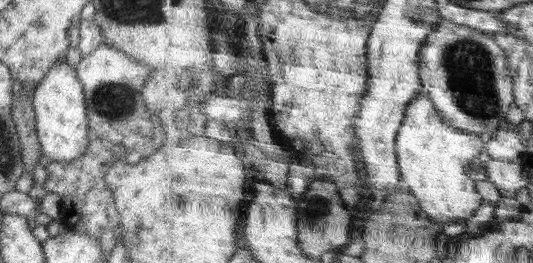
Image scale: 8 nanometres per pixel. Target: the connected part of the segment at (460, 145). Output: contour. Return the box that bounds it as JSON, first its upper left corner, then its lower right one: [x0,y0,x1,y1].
[397,93,488,226]

